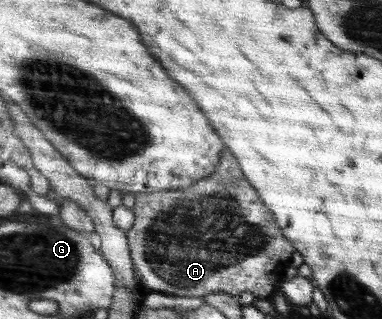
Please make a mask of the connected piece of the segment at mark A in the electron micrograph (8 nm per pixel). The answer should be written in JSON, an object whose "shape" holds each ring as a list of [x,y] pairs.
{"shape":[[[226,149],[226,155],[221,155],[220,165],[212,176],[205,177],[197,183],[184,189],[166,192],[154,193],[136,193],[134,206],[131,208],[135,216],[134,224],[130,230],[125,232],[129,234],[130,253],[133,253],[134,265],[137,265],[139,276],[142,277],[142,285],[148,290],[162,293],[170,293],[179,297],[204,297],[210,293],[228,293],[238,297],[244,292],[250,292],[256,299],[273,296],[280,289],[284,280],[285,272],[291,265],[290,259],[294,255],[295,247],[286,239],[280,231],[280,227],[274,223],[274,215],[262,205],[261,195],[254,190],[248,179],[242,174],[241,167],[238,165],[237,158]]]}

